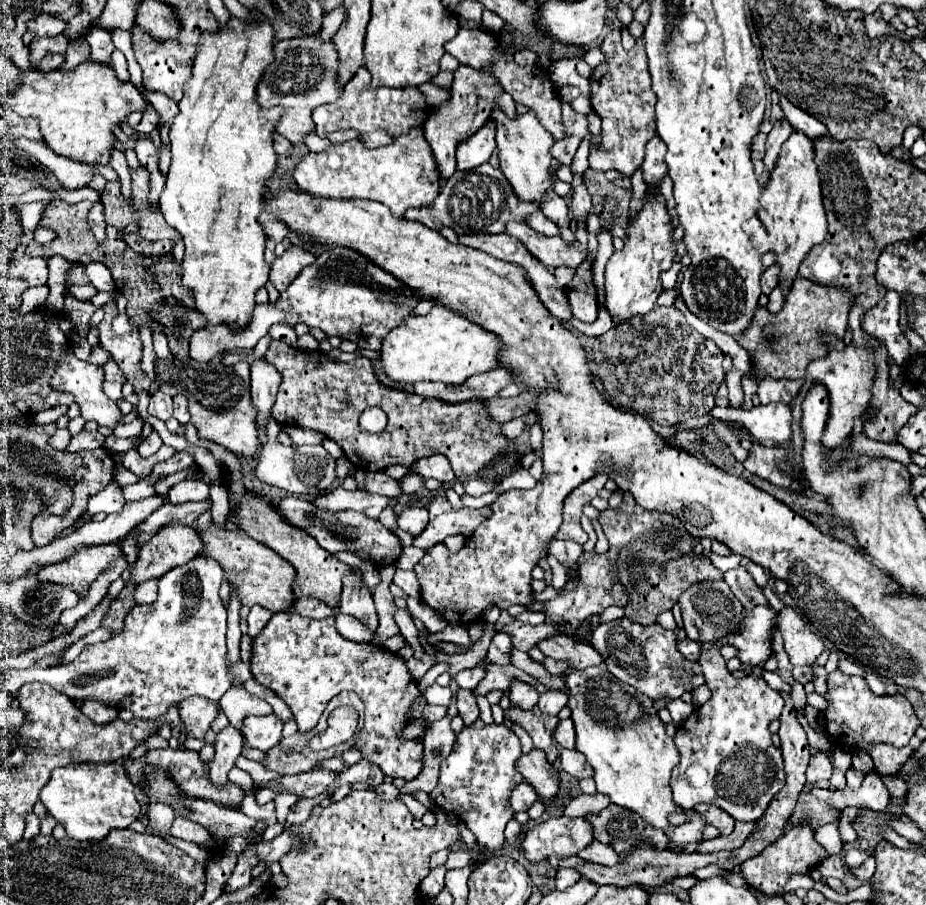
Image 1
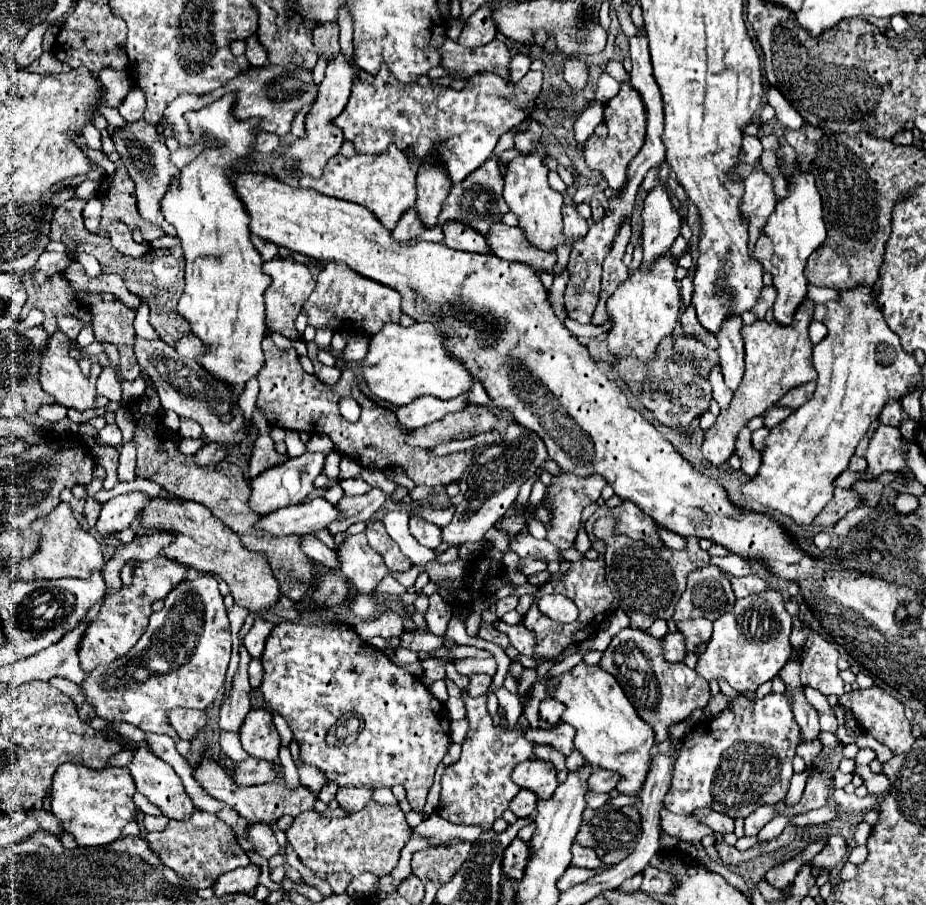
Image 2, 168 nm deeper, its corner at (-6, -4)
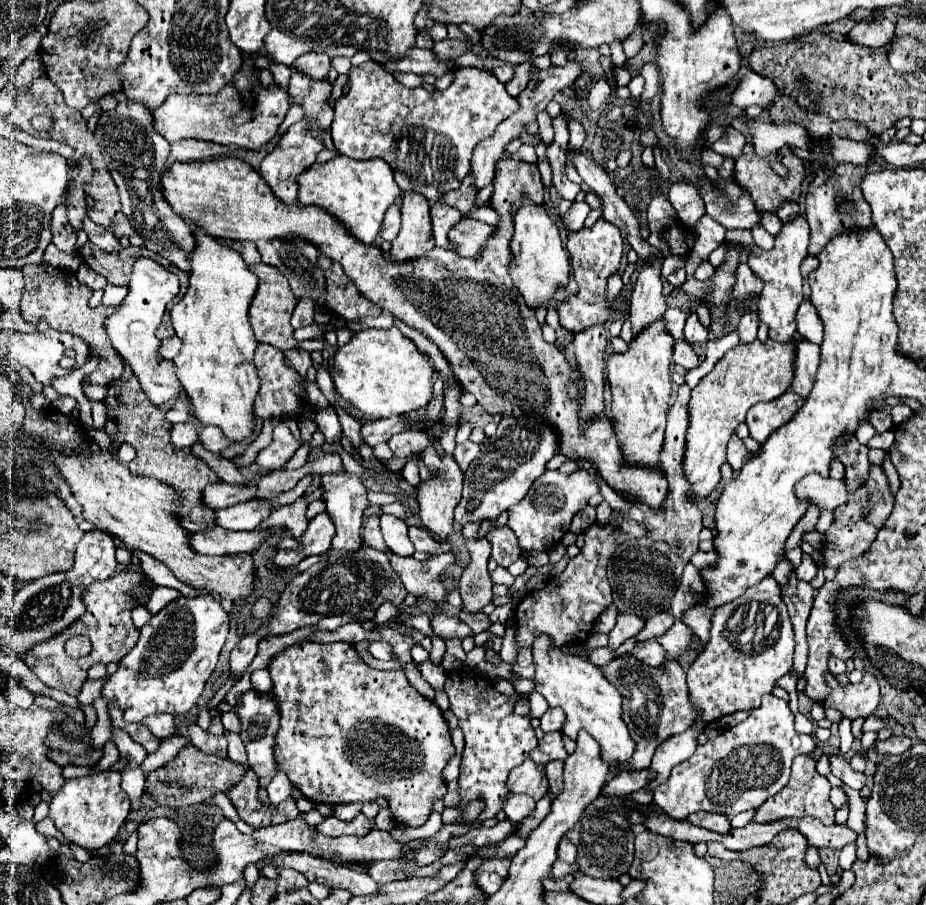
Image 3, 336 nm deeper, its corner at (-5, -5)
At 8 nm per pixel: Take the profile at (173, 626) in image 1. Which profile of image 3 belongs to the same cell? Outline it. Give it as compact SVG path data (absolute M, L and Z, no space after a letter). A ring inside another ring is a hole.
M210 595L180 597L168 603L140 629L138 643L122 657L118 671L106 681L102 697L108 703L118 701L126 721L142 721L154 713L188 713L218 663L226 635L228 613L220 601Z

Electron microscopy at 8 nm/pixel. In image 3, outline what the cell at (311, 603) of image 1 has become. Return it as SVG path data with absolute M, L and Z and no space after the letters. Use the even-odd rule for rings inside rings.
M260 597L260 599L254 601L250 613L252 613L252 617L256 617L256 619L266 619L266 617L270 615L270 611L272 611L272 603L270 603L266 597Z

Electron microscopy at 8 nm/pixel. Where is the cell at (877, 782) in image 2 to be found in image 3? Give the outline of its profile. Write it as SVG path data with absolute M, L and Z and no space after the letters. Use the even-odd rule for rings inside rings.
M830 753L828 759L830 759L830 773L832 773L834 777L838 777L846 787L856 789L856 791L860 791L860 789L864 787L866 775L864 775L864 773L856 773L856 771L850 767L848 759L844 759L844 757L840 757L840 755L834 755L834 753Z

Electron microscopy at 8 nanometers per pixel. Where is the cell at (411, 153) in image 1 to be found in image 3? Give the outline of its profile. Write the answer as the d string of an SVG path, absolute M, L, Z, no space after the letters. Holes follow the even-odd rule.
M346 155L330 159L326 165L314 163L298 175L298 201L304 207L318 207L338 219L346 231L364 245L372 245L382 227L382 215L400 197L400 187L394 181L392 169L382 159L358 161Z

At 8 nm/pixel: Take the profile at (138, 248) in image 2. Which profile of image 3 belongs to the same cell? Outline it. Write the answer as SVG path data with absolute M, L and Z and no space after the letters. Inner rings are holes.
M88 217L82 219L82 227L80 227L80 229L86 231L86 233L88 233L88 239L90 239L94 245L98 245L100 249L104 249L104 251L114 253L114 251L122 249L120 243L118 243L118 239L116 239L110 231L106 231L104 227L98 227L98 225L96 225L94 221L90 221Z

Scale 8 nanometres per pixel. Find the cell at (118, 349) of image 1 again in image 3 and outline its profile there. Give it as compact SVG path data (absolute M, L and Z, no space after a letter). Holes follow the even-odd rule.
M46 263L26 265L26 267L22 267L22 271L26 273L25 289L20 303L22 317L27 322L48 321L58 331L66 329L66 331L82 337L88 343L90 353L100 357L100 363L98 363L96 371L92 371L88 375L88 381L92 385L110 385L114 379L118 379L122 375L122 371L124 371L124 363L122 363L120 355L110 347L110 343L106 339L106 331L102 327L106 315L110 315L114 308L105 307L101 304L96 309L92 309L88 305L90 288L81 284L73 273L60 271L60 269L52 267L52 265L46 265ZM38 271L44 271L44 274L36 275ZM32 287L38 287L38 291L34 291Z

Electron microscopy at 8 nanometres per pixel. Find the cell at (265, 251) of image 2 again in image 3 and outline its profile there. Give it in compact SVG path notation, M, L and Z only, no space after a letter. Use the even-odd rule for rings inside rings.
M232 241L232 247L242 255L242 259L248 263L248 265L254 265L254 263L260 263L260 255L258 255L258 249L252 241Z

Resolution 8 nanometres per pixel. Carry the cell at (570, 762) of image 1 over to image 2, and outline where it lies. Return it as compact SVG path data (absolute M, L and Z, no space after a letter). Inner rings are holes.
M593 768L591 776L587 780L587 784L593 792L611 792L611 790L615 790L615 782L619 782L619 774L611 772L611 770L603 770L603 768Z

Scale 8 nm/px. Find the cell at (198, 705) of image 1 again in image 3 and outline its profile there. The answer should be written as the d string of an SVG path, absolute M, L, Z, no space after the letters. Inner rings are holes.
M158 713L158 715L148 715L146 719L140 721L144 727L148 727L148 731L158 737L158 739L168 739L172 737L174 731L174 717L168 713Z

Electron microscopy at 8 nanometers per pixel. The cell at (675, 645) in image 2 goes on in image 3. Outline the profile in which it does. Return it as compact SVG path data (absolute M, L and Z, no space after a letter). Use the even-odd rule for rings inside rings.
M648 639L644 643L638 643L628 655L634 655L638 661L652 665L652 667L660 667L662 661L666 659L666 651L658 645L656 639Z

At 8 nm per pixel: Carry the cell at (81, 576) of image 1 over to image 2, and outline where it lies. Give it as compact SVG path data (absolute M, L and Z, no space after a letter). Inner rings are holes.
M61 502L55 512L51 512L45 520L39 520L35 530L41 532L41 548L29 560L9 560L7 566L17 570L23 580L53 580L53 578L89 578L95 570L103 570L105 556L101 544L85 532L75 520L71 508Z

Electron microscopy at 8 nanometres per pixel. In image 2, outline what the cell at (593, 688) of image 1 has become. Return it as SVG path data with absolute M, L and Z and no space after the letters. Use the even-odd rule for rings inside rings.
M579 662L569 672L553 678L549 692L555 700L565 702L567 710L561 720L575 726L575 750L583 754L585 762L617 772L621 776L617 784L619 794L639 796L653 762L651 748L655 746L655 732L645 720L641 720L619 682L599 666Z

